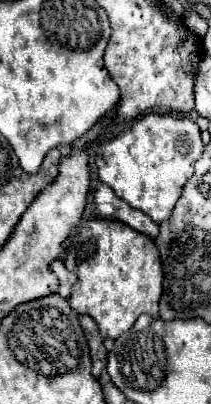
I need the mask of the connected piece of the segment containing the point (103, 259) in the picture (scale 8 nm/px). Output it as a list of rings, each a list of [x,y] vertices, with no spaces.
[[[88,220],[76,230],[70,232],[70,236],[64,240],[64,264],[70,272],[78,276],[78,282],[72,286],[70,292],[70,306],[78,314],[88,314],[96,320],[100,334],[104,338],[118,338],[122,332],[130,330],[132,324],[140,314],[158,316],[158,300],[162,296],[162,264],[156,244],[132,230],[130,226],[118,222],[118,220]]]

